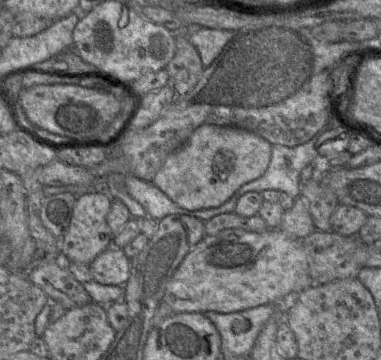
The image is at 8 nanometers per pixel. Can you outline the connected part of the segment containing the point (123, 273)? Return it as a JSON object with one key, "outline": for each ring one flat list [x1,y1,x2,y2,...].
{"outline":[[111,245,89,267,94,281,103,285,124,286,130,274,130,259,122,248]]}

